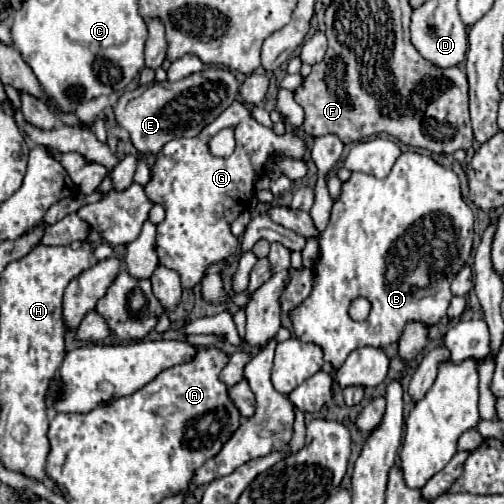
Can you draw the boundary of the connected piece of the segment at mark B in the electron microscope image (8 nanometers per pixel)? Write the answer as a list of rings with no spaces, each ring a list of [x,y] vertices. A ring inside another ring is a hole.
[[[404,152],[392,166],[392,172],[380,180],[372,174],[354,172],[342,184],[338,200],[334,200],[330,222],[320,238],[320,258],[314,274],[312,294],[302,306],[290,312],[294,334],[322,348],[324,360],[340,368],[348,354],[362,346],[384,348],[398,342],[408,322],[434,326],[450,306],[450,284],[464,268],[474,240],[474,216],[460,192],[458,176],[436,164],[430,156],[418,152]],[[362,296],[372,304],[370,316],[364,322],[354,322],[348,316],[350,300]]]

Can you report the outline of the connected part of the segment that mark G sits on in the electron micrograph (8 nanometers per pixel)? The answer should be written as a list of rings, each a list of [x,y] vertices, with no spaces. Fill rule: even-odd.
[[[234,102],[198,136],[176,138],[158,152],[152,166],[152,178],[144,190],[150,202],[160,204],[166,210],[164,222],[158,224],[156,250],[160,264],[178,272],[182,288],[194,288],[210,264],[238,252],[240,240],[230,232],[230,226],[244,210],[248,210],[256,192],[254,184],[266,172],[268,158],[284,156],[302,160],[306,150],[304,138],[296,132],[278,136],[272,128],[258,124],[242,102]],[[228,126],[236,128],[236,150],[230,158],[216,158],[208,152],[208,140]]]

